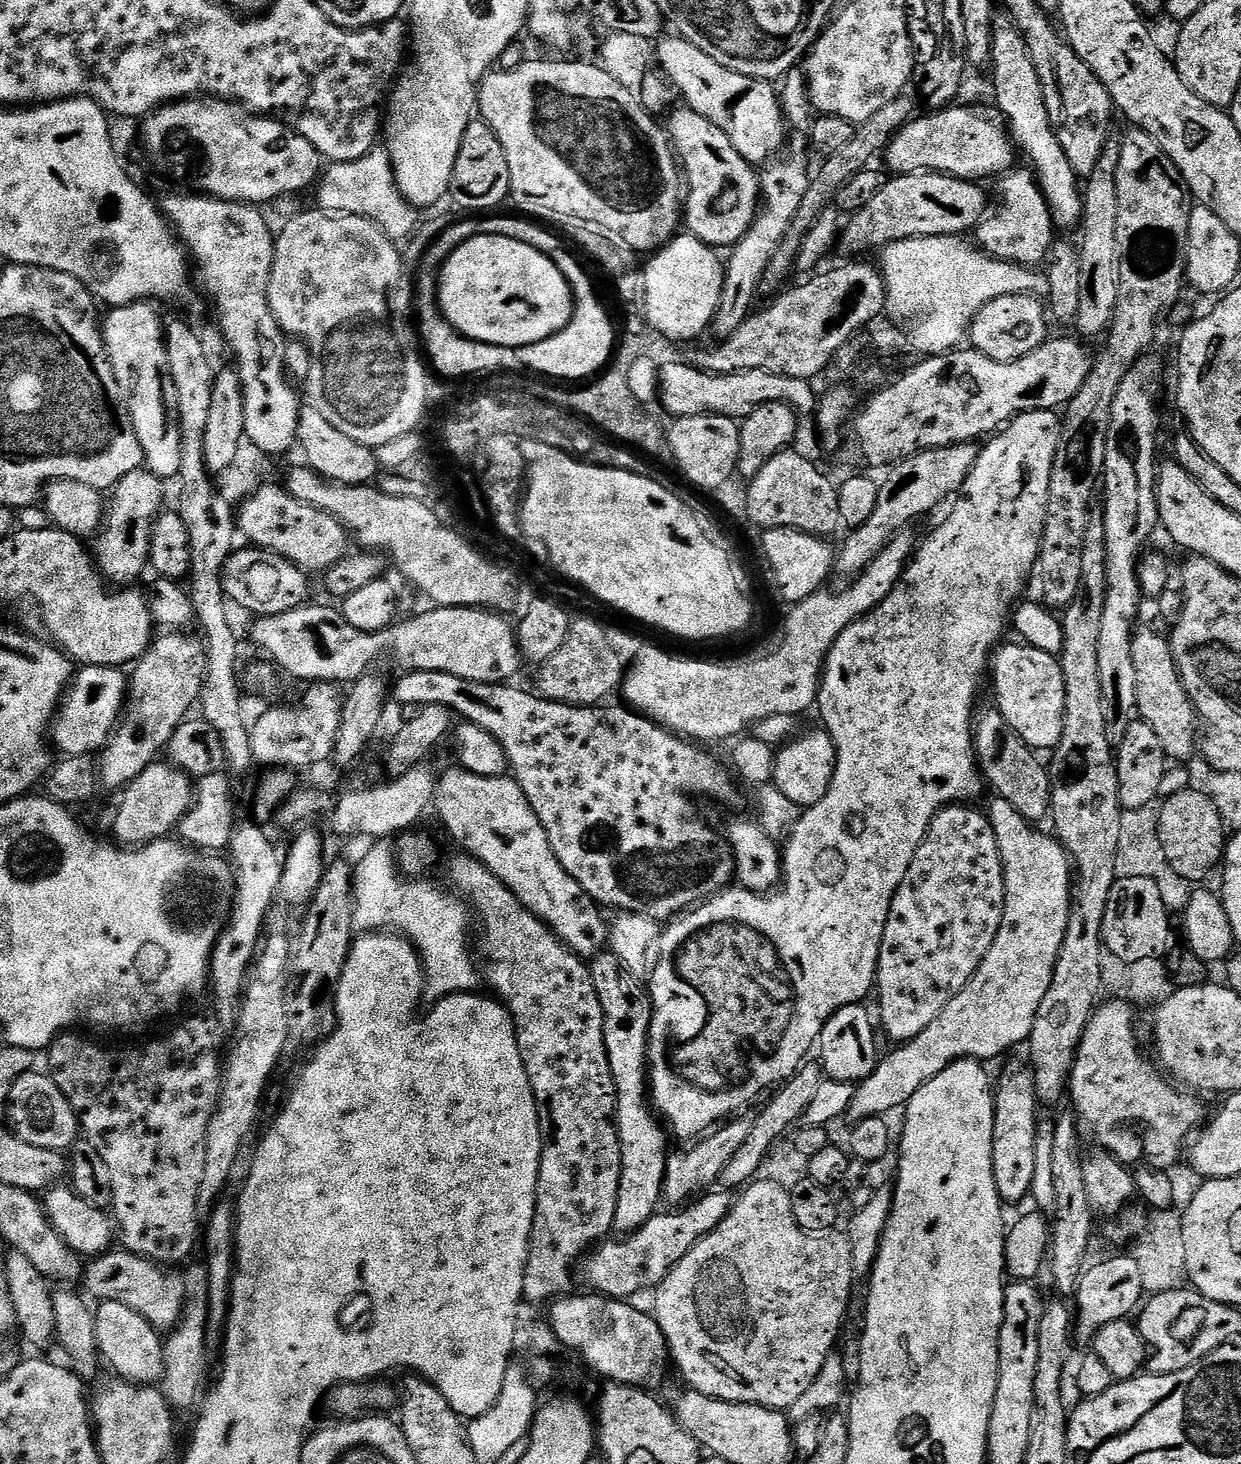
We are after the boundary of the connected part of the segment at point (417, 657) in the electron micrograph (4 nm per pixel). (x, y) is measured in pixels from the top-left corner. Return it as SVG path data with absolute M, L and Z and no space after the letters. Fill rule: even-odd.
M314 604L300 605L278 616L259 617L251 627L250 638L262 648L265 654L285 675L306 680L313 683L353 684L367 675L369 668L376 659L386 655L389 650L393 660L409 672L440 672L460 677L464 681L486 682L487 684L501 684L511 681L522 663L521 650L517 641L513 625L505 621L499 613L473 608L441 608L435 607L410 619L405 625L393 623L383 632L358 631L350 625L339 609L328 606L314 606Z

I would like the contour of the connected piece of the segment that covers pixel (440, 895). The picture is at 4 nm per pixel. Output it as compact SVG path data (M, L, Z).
M372 848L364 861L354 868L354 903L352 906L354 924L360 930L391 930L411 944L420 957L424 969L426 988L438 996L447 998L453 994L468 994L476 984L476 968L468 953L468 912L463 899L443 892L436 884L411 884L396 873L392 852L388 848Z

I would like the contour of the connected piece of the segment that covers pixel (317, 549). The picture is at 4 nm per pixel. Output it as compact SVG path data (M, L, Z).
M265 483L257 487L256 492L244 505L238 508L238 528L249 536L253 545L270 552L277 552L292 564L298 564L313 573L323 573L332 565L343 560L349 551L349 533L331 514L313 505L300 501L283 487Z

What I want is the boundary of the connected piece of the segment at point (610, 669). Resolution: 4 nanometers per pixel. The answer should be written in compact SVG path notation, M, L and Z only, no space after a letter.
M588 618L575 619L564 646L539 669L542 676L541 695L561 704L599 707L621 689L628 665L644 648L643 641L633 639L624 630Z

